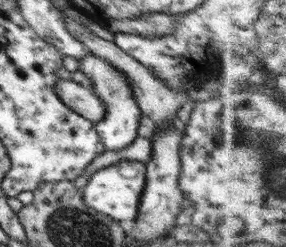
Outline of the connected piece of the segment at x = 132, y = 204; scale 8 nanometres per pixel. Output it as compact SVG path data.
M123 160L92 173L89 182L81 188L81 191L85 203L95 211L108 215L118 222L131 221L137 217L146 179L146 163Z

